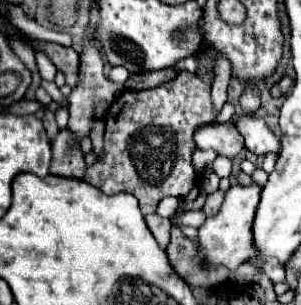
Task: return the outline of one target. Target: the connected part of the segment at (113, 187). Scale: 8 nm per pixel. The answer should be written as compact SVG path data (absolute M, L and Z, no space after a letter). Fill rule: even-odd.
M186 70L156 88L124 90L104 118L104 152L86 168L84 180L108 196L130 192L138 198L144 216L154 214L164 196L184 198L196 184L198 178L190 160L196 148L192 138L194 128L198 124L210 124L214 116L210 84ZM178 116L182 118L180 126L176 126Z

